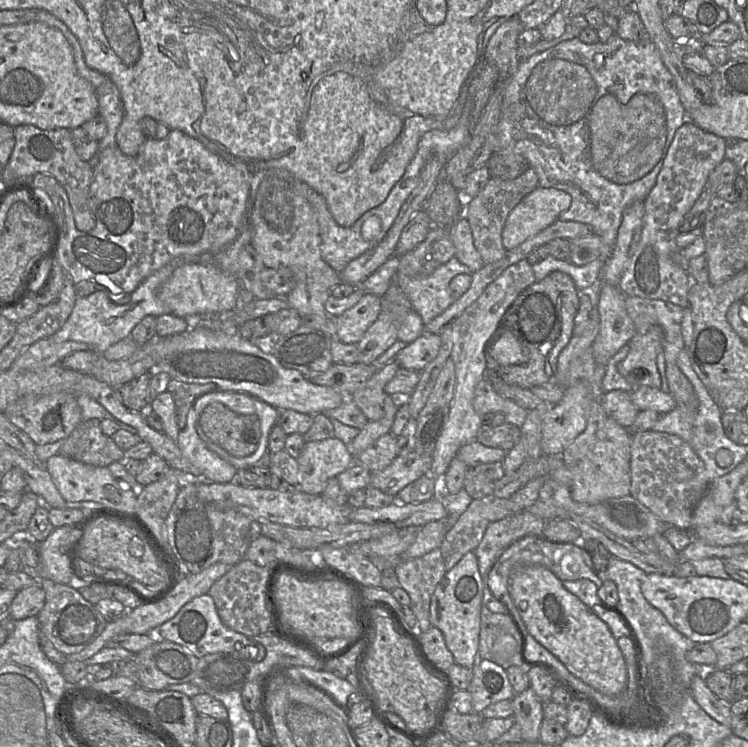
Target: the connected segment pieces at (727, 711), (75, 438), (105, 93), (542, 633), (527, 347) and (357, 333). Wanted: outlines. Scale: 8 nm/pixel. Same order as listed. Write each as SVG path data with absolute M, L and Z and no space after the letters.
M696 675L690 685L691 695L699 706L714 720L731 728L731 703L719 699L706 685L704 675Z
M96 418L82 421L65 439L58 454L95 467L124 462L124 450L103 433L101 421Z
M40 13L38 22L59 29L73 48L74 60L78 73L88 80L94 87L98 99L98 115L101 116L107 126L106 135L99 140L96 154L88 162L94 168L98 163L100 153L108 147L116 146L116 134L124 117L124 106L117 86L102 73L87 66L84 54L77 37L58 18Z
M537 565L515 567L508 590L528 632L585 684L605 695L620 695L627 687L624 656L607 624L578 597L567 591L550 570Z
M553 271L523 290L505 312L496 331L499 336L504 332L511 332L521 343L527 361L521 365L499 365L486 348L486 370L505 383L524 389L553 381L558 356L573 334L574 318L579 308L579 294L580 291L570 275L561 271Z
M364 294L360 301L337 317L335 338L346 344L358 344L381 312L382 299Z

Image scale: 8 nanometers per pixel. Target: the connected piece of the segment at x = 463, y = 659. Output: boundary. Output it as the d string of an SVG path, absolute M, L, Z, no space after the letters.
M474 551L446 572L431 598L430 623L444 636L446 646L453 654L456 664L472 669L478 661L480 621L483 600L483 581Z

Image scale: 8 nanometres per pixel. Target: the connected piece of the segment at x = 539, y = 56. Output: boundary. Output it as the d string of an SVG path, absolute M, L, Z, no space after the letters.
M615 33L605 43L598 41L595 44L586 44L578 38L573 38L519 60L510 76L502 83L503 97L497 130L497 149L509 149L525 157L529 167L533 168L538 176L539 187L557 188L571 196L571 205L566 211L560 213L559 220L584 223L591 228L593 234L598 235L606 244L614 246L624 209L634 201L646 199L656 183L676 130L688 120L674 79L664 65L656 46L650 40L642 43L624 40Z

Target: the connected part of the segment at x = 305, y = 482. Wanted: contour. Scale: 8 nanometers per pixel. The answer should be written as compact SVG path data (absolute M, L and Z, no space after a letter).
M334 437L305 442L297 462L298 489L311 495L322 495L329 479L343 473L355 461L349 446Z

